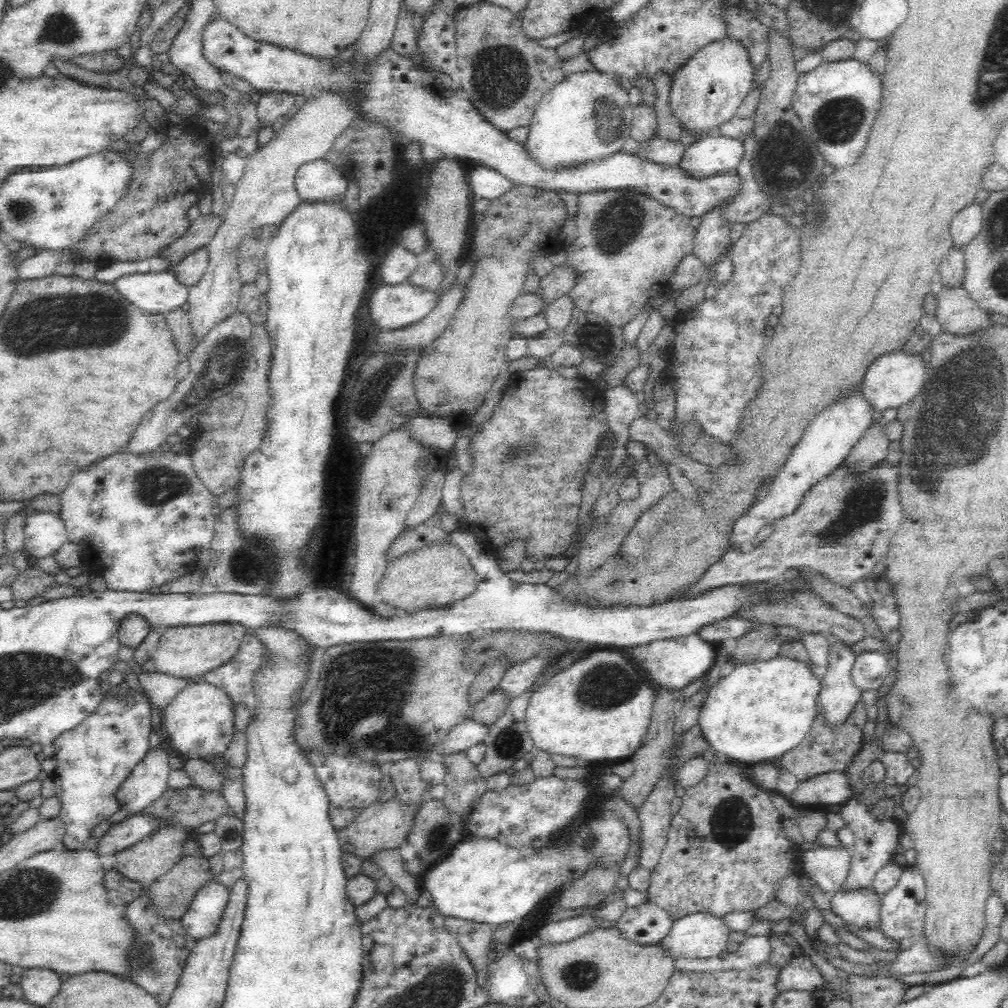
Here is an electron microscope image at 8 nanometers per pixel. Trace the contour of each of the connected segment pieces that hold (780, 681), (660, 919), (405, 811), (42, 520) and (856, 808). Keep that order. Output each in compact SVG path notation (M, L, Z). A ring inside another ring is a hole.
M777 655L769 660L763 660L758 656L734 664L732 671L719 678L708 690L701 704L699 726L710 748L722 757L738 760L747 766L764 760L772 762L795 748L808 735L815 718L821 714L818 704L820 693L821 678L812 672L806 661L786 655Z
M647 900L635 907L627 907L616 920L619 935L640 945L656 945L669 932L674 919L657 904Z
M394 796L388 800L378 798L371 802L358 814L355 821L337 830L338 839L343 853L356 854L358 857L367 859L382 848L398 848L407 840L408 833L414 824L416 812L420 808L420 800L404 802Z
M32 512L24 526L24 548L34 558L46 558L67 541L68 529L64 521L50 512Z
M861 778L856 783L854 788L856 792L853 794L853 797L844 802L841 808L842 817L850 823L850 830L853 832L855 840L850 849L850 874L848 874L846 882L842 884L840 889L870 887L875 874L886 867L890 861L894 861L896 853L900 850L898 840L900 840L900 836L904 833L902 825L896 819L880 820L873 816L871 809L864 803L864 797L862 797L865 786Z

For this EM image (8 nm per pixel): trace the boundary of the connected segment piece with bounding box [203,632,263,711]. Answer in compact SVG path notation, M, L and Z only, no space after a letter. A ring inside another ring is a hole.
M245 632L236 654L228 662L204 674L203 680L223 690L234 704L244 704L251 711L255 705L251 678L262 661L261 642Z

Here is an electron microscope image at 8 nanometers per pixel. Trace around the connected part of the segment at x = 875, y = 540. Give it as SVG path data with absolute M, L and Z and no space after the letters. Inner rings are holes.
M884 462L863 475L851 476L842 464L810 488L796 512L776 521L772 533L755 545L751 553L744 553L740 548L730 549L719 563L710 567L698 584L678 598L725 584L772 581L786 570L800 567L819 572L845 587L863 579L878 562L884 562L884 556L889 551L889 540L900 524L902 507L897 474L898 469L890 468Z

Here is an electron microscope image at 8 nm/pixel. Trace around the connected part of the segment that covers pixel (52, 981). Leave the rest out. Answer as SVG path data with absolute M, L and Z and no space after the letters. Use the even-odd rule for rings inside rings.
M40 968L24 969L19 982L24 992L23 1000L40 1007L54 999L62 983L57 972Z

